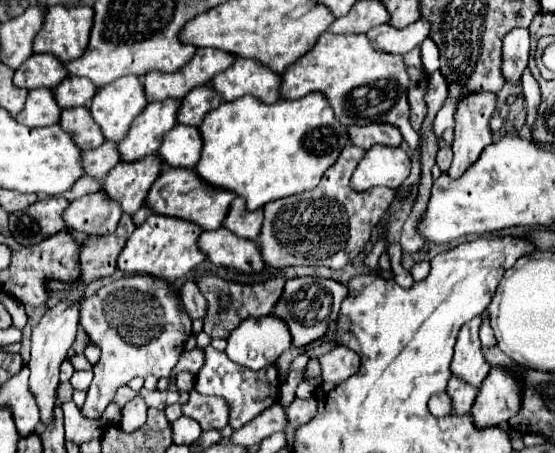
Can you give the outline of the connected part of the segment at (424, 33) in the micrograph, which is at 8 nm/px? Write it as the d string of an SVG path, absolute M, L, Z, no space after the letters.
M418 20L418 22L412 22L408 28L400 28L400 30L392 28L388 24L382 24L382 26L368 30L366 36L372 42L374 50L404 56L412 48L420 46L424 42L424 38L428 38L428 22Z

